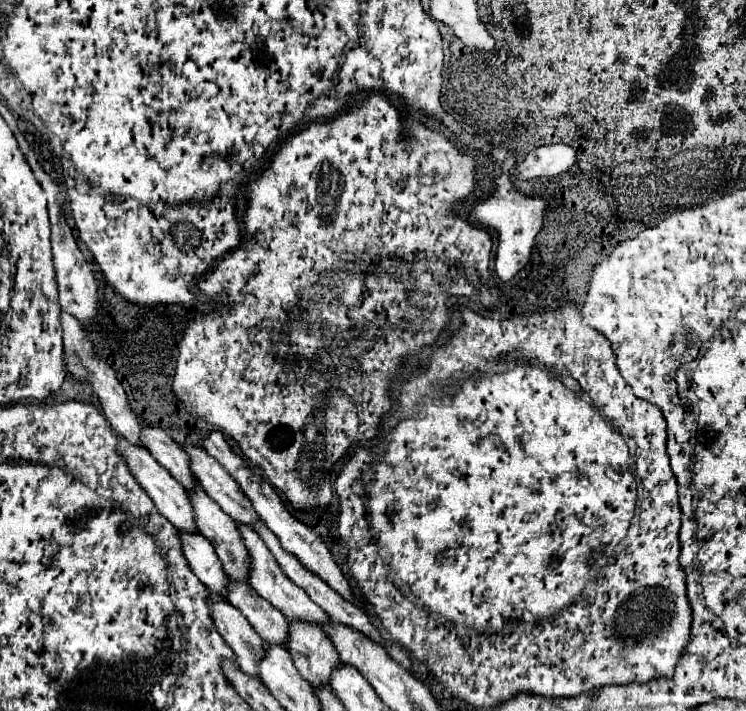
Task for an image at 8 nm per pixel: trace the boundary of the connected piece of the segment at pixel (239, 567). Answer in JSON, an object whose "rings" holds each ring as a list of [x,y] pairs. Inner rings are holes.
{"rings":[[[196,484],[192,490],[186,490],[188,492],[188,500],[192,504],[192,514],[194,514],[194,522],[200,530],[200,534],[204,534],[214,550],[216,550],[216,556],[220,558],[222,566],[224,566],[224,572],[234,578],[234,580],[246,580],[246,572],[248,572],[248,550],[244,548],[242,544],[242,538],[238,534],[238,528],[236,528],[236,522],[204,492],[204,488],[200,484]]]}

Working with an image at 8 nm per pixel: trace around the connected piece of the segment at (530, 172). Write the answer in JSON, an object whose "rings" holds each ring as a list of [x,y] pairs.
{"rings":[[[546,144],[538,146],[526,154],[526,158],[516,166],[514,174],[518,180],[532,180],[532,178],[552,178],[560,172],[566,172],[572,164],[576,152],[572,146],[566,144]]]}

